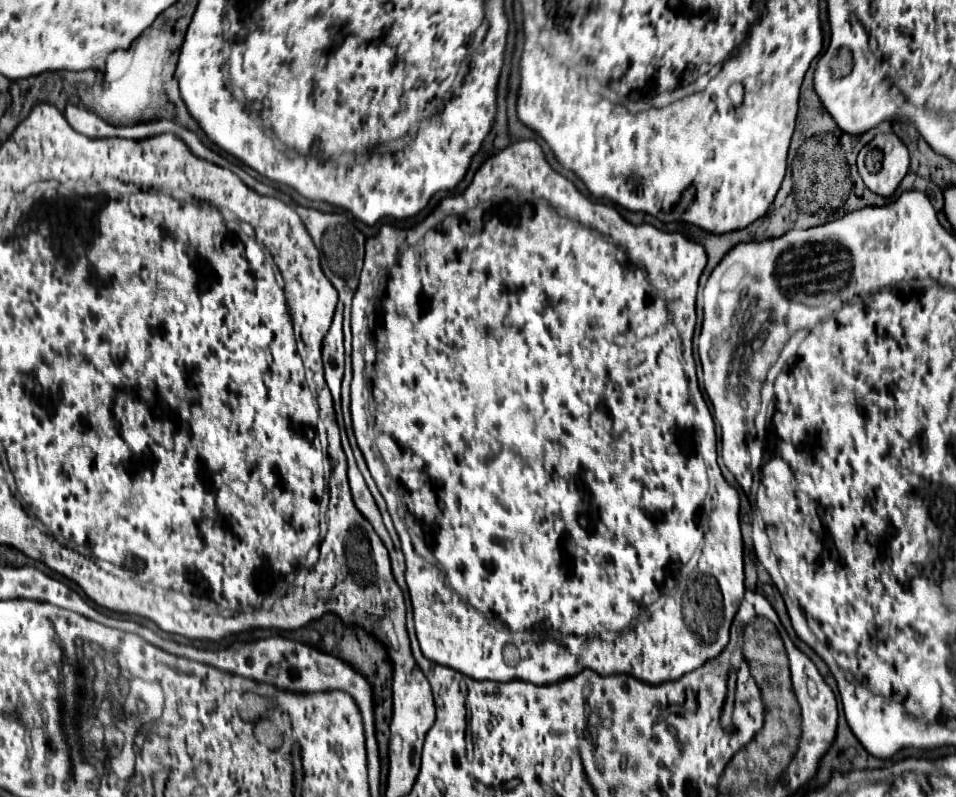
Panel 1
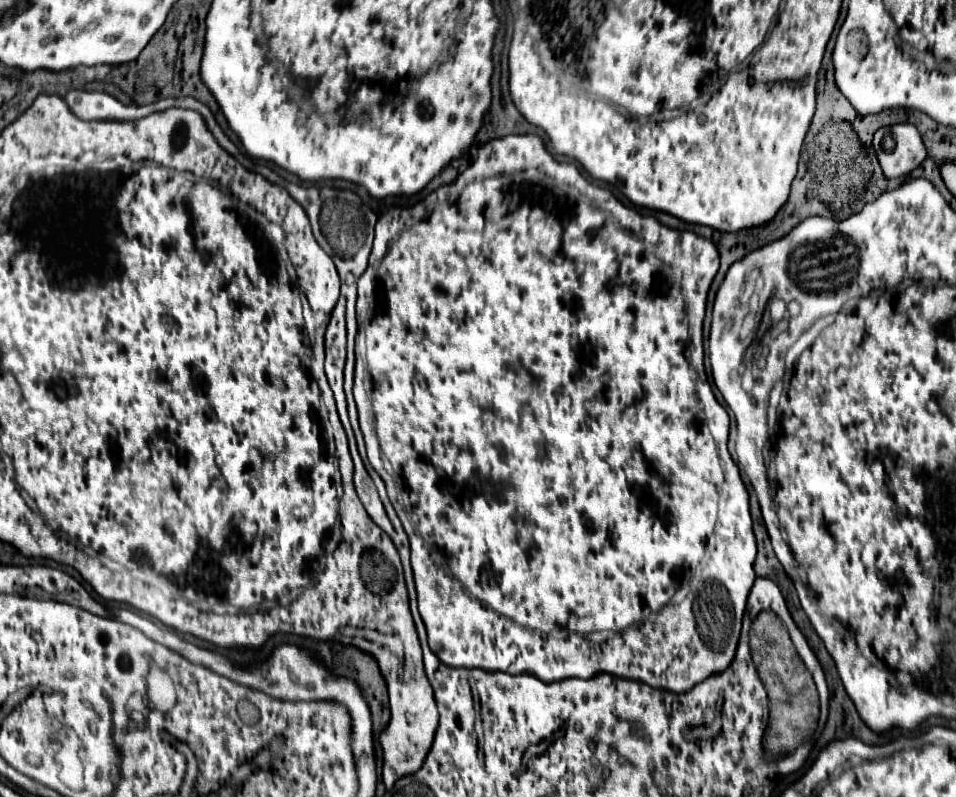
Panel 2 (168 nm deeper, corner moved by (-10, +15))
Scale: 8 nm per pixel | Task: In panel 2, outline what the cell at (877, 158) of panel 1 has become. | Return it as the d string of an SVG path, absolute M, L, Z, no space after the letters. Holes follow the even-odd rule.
M911 123L881 127L873 137L873 145L881 169L889 179L907 175L909 171L917 169L927 157L923 139L917 127Z

